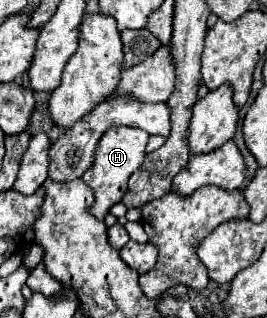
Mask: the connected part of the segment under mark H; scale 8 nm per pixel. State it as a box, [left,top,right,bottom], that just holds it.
[82,127,148,221]

